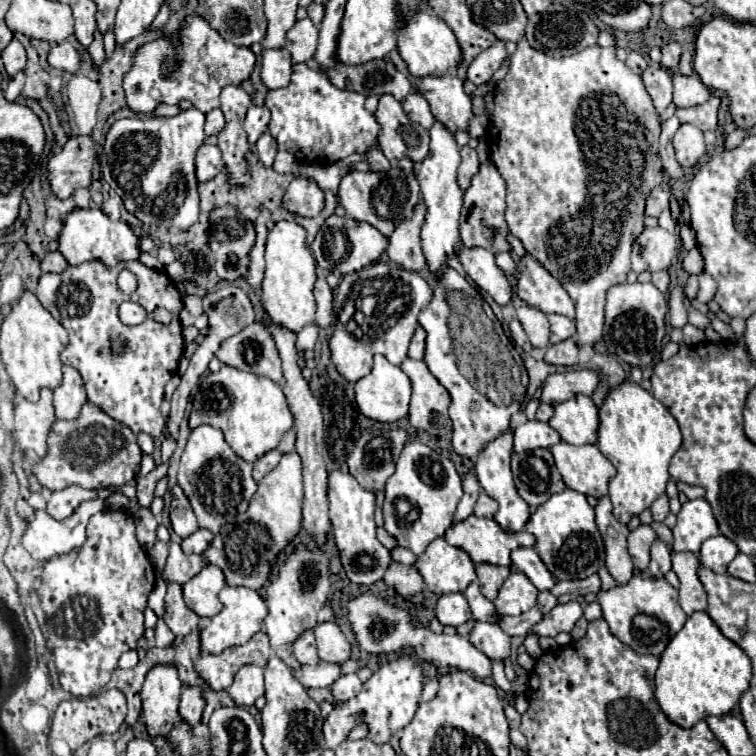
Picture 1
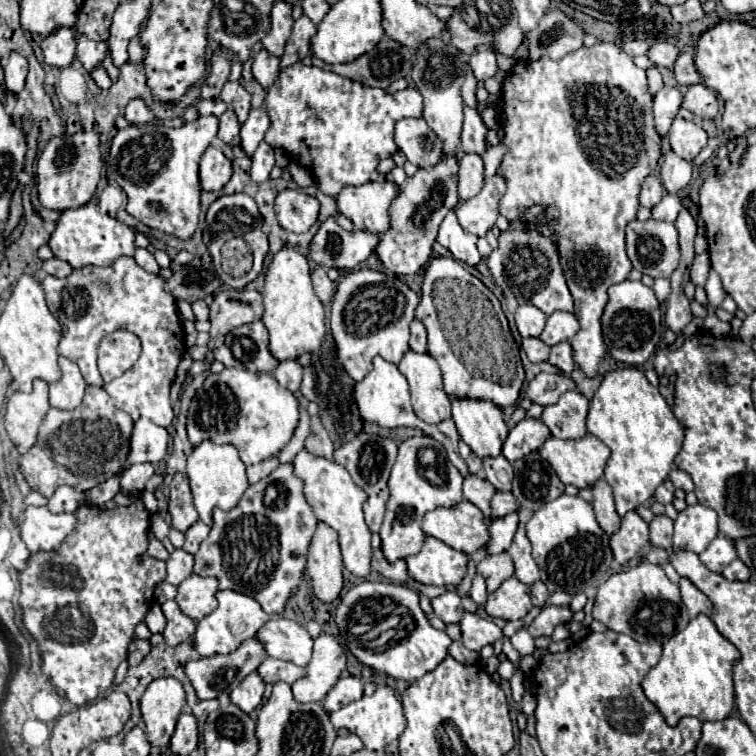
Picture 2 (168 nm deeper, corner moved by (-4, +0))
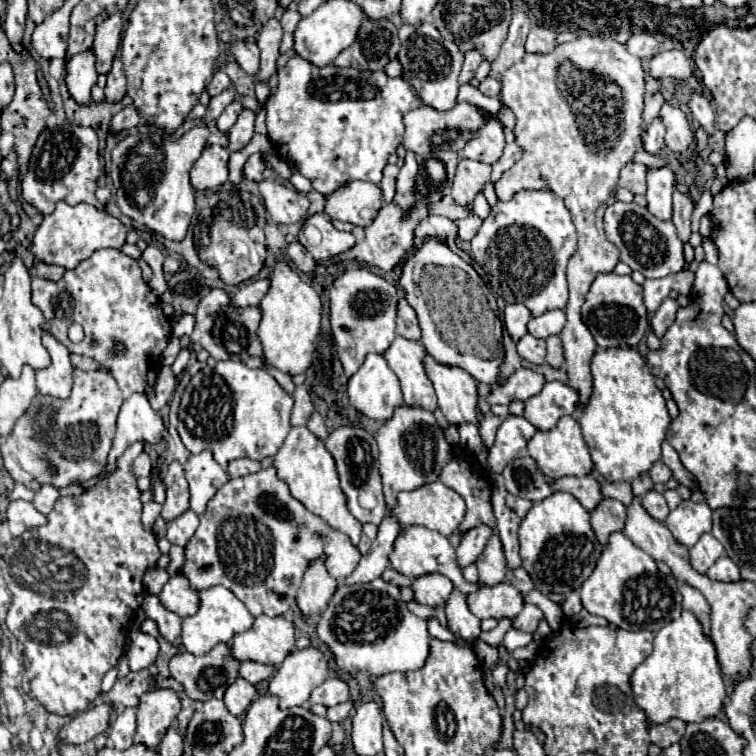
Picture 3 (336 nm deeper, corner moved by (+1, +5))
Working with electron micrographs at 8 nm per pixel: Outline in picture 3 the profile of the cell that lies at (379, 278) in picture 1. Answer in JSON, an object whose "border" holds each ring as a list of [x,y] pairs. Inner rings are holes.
{"border":[[[350,269],[330,287],[330,325],[344,373],[352,377],[364,363],[366,353],[384,353],[396,337],[398,291],[392,283],[368,269]]]}

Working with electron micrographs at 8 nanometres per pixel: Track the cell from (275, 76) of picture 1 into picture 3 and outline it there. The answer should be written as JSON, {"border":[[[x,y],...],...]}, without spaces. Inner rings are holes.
{"border":[[[236,41],[232,43],[230,51],[234,53],[238,65],[248,73],[248,75],[258,75],[260,67],[260,51],[254,41]]]}

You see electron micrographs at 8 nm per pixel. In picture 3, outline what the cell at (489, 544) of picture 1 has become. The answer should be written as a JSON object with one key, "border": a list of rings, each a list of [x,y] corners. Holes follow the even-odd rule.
{"border":[[[434,481],[434,483],[428,483],[428,485],[422,485],[420,489],[408,493],[400,493],[398,495],[398,503],[396,503],[396,509],[394,509],[398,521],[404,525],[404,527],[410,527],[410,525],[422,525],[422,527],[428,527],[432,531],[438,531],[442,533],[444,537],[452,537],[460,523],[464,521],[464,515],[466,515],[466,503],[464,499],[452,491],[450,487],[442,485],[440,481]]]}

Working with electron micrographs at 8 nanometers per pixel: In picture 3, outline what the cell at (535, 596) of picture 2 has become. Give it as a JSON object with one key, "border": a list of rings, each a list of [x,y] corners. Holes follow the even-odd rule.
{"border":[[[514,569],[512,571],[512,577],[510,577],[510,583],[520,591],[520,593],[530,593],[534,589],[534,583],[530,579],[530,575],[526,575],[526,569]]]}

